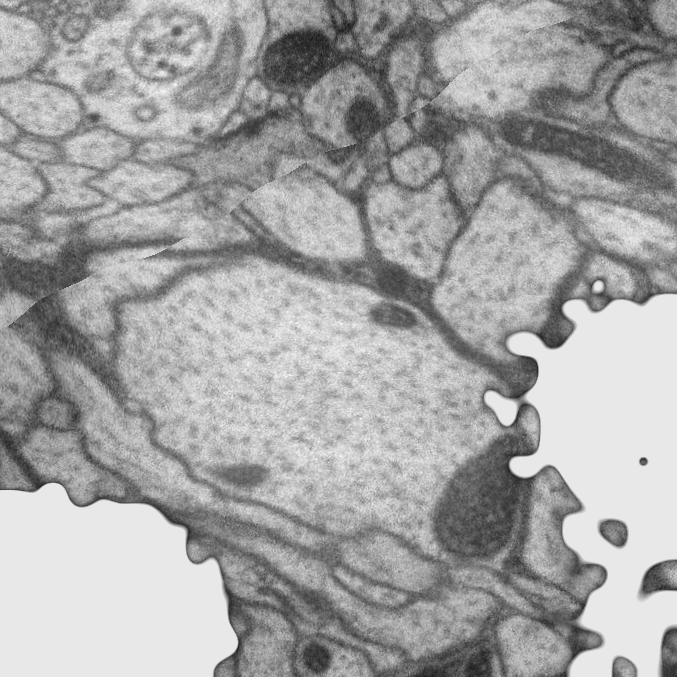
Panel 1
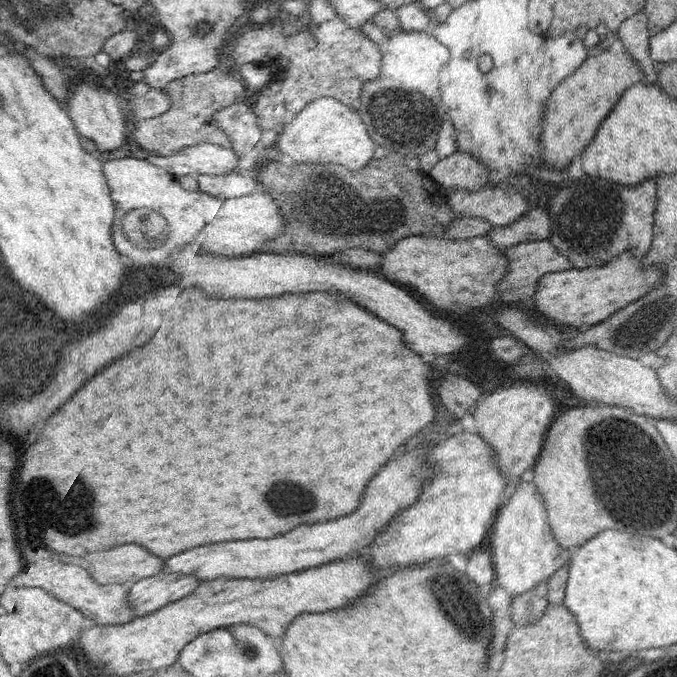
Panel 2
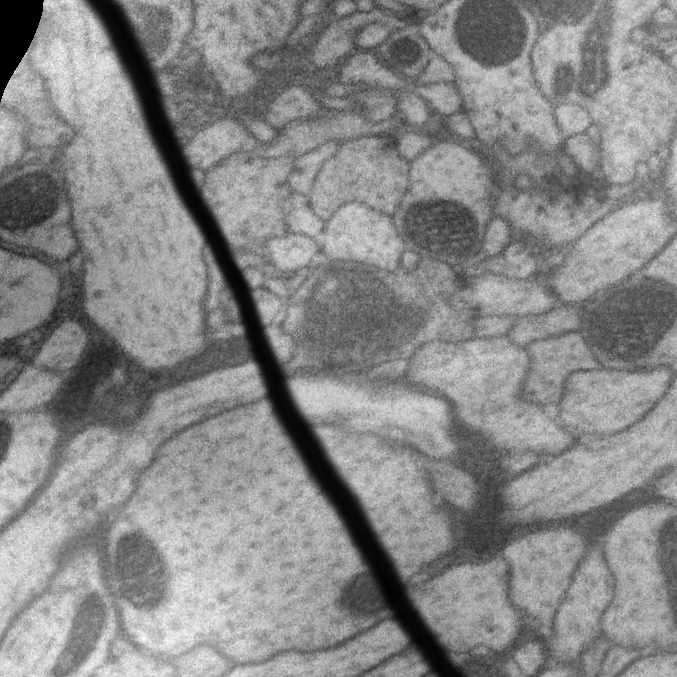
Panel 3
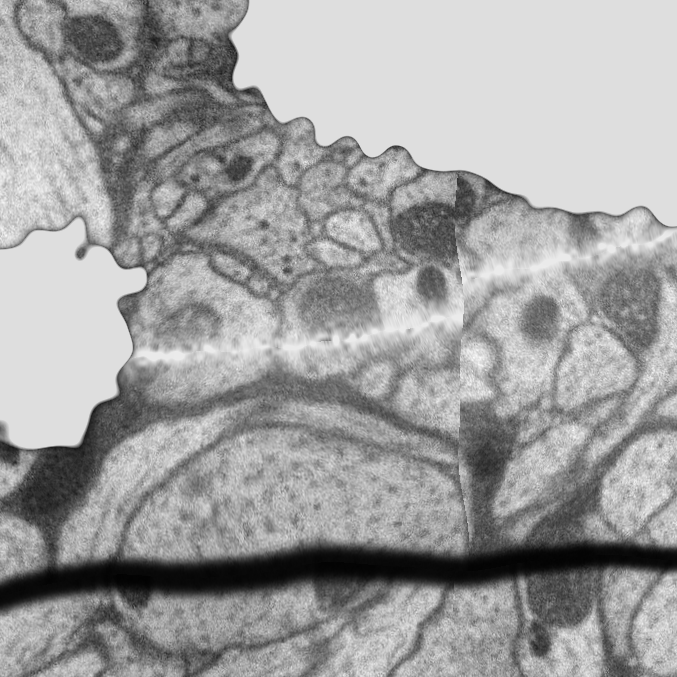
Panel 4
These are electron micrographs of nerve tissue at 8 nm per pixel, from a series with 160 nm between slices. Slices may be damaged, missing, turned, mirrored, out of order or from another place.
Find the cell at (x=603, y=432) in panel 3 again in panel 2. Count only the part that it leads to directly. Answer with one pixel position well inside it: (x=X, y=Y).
(x=582, y=299)

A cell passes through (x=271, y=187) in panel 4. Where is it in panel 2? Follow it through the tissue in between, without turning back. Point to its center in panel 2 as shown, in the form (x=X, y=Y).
(x=199, y=96)

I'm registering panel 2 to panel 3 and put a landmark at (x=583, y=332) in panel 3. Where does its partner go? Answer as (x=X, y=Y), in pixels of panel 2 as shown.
(x=537, y=239)

